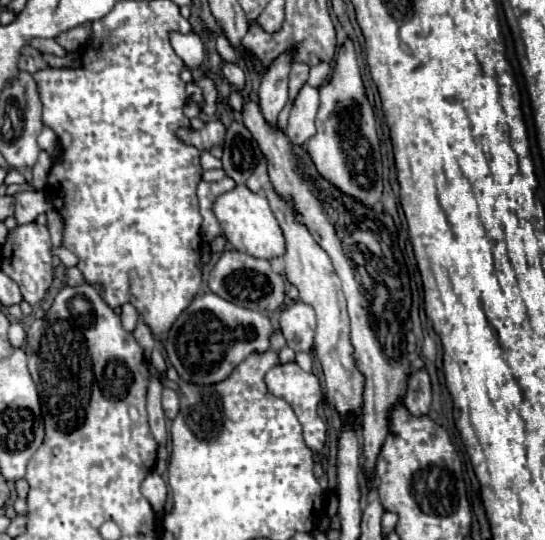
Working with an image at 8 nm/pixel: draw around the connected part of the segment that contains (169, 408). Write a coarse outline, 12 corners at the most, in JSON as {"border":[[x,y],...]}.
{"border":[[163,389],[163,411],[169,419],[179,413],[179,395]]}

